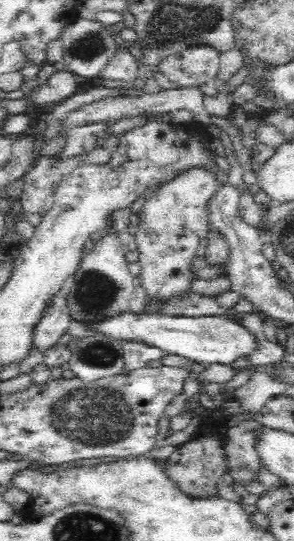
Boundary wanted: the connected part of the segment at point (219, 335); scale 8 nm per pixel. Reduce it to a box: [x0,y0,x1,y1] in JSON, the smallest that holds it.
[92,311,258,365]

